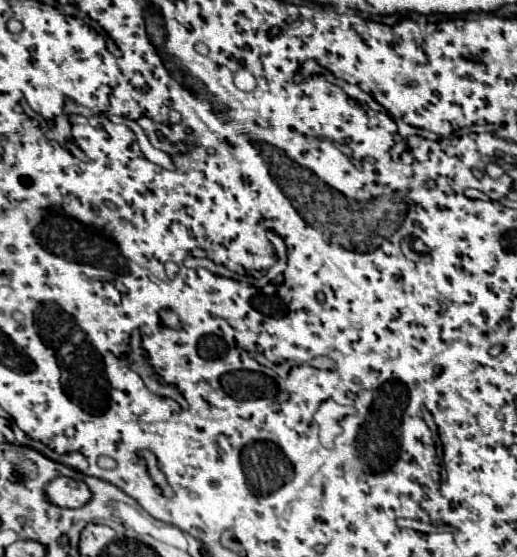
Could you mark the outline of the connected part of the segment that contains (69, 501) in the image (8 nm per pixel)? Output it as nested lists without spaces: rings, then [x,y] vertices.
[[[56,477],[48,483],[46,495],[54,505],[60,507],[82,507],[92,499],[92,491],[84,481],[70,479],[70,477]]]

